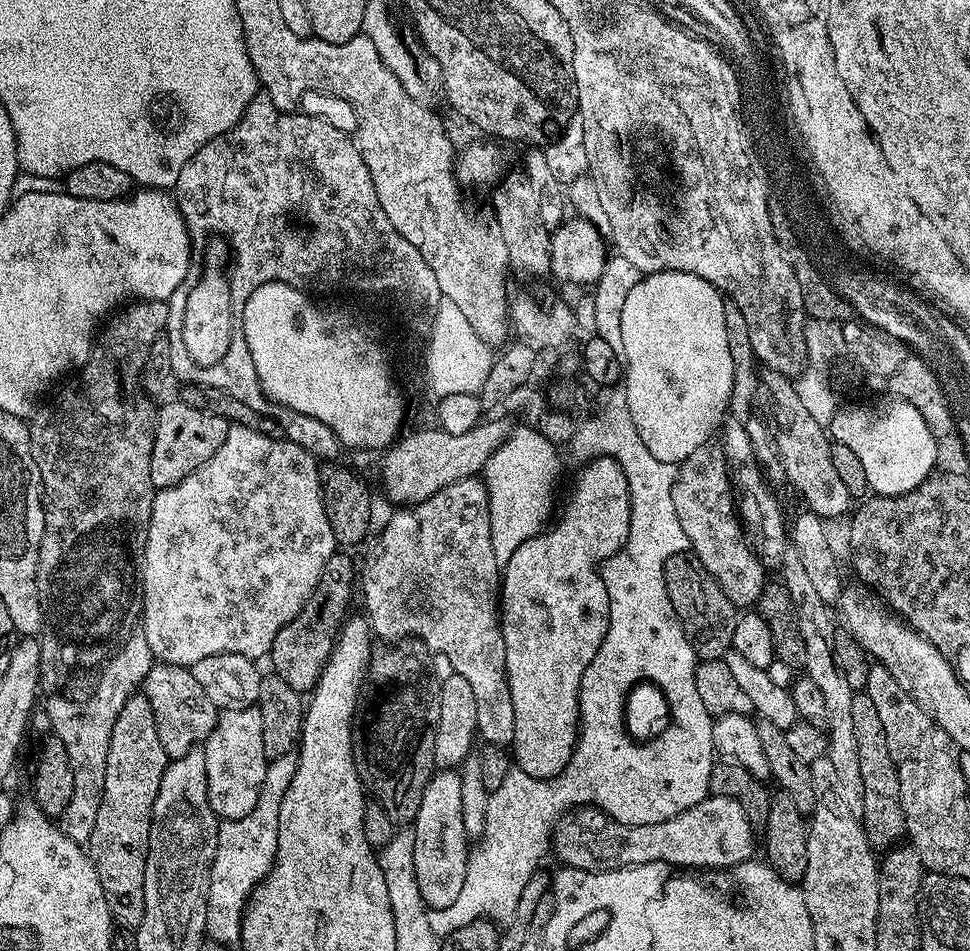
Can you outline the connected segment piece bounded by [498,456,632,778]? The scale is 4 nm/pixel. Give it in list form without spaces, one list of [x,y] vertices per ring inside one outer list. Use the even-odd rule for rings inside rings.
[[[599,456],[597,460],[589,460],[583,465],[584,468],[576,476],[576,481],[572,484],[572,489],[568,492],[568,501],[564,504],[564,513],[556,520],[556,525],[545,527],[538,535],[532,536],[526,542],[522,542],[522,546],[518,546],[518,550],[514,550],[514,554],[510,558],[510,562],[503,565],[502,579],[500,582],[500,603],[498,605],[498,611],[500,614],[500,629],[502,630],[502,638],[504,639],[504,645],[506,646],[506,670],[508,671],[508,685],[510,686],[510,698],[514,702],[514,738],[510,745],[511,755],[514,757],[515,767],[521,768],[522,771],[529,778],[551,778],[554,776],[560,776],[562,770],[570,762],[573,752],[576,751],[576,738],[578,735],[578,729],[580,726],[580,683],[582,682],[582,674],[586,670],[586,666],[590,666],[590,662],[594,662],[594,654],[598,654],[598,646],[602,646],[602,638],[606,638],[606,630],[608,629],[608,619],[610,618],[610,606],[608,605],[608,595],[606,594],[606,586],[604,585],[604,578],[601,569],[598,565],[605,559],[606,551],[604,552],[604,544],[616,544],[612,546],[622,546],[626,542],[628,537],[628,531],[630,530],[630,494],[628,493],[628,483],[626,482],[626,474],[622,470],[622,466],[616,460],[613,460],[611,456]]]

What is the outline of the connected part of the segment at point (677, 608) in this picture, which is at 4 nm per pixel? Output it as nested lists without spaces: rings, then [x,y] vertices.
[[[694,554],[671,556],[664,567],[666,594],[674,606],[674,614],[700,660],[719,660],[727,657],[734,638],[738,609],[722,594],[718,582],[698,562]]]

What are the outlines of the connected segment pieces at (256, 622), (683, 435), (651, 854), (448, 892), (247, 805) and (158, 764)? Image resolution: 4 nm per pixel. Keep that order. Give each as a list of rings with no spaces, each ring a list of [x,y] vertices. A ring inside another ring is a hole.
[[[241,424],[229,427],[226,442],[218,446],[214,458],[207,460],[201,468],[194,470],[186,478],[182,478],[182,482],[159,489],[153,495],[142,545],[142,567],[138,572],[138,580],[142,585],[142,608],[144,604],[142,638],[146,646],[150,646],[153,657],[159,663],[173,664],[179,668],[191,669],[192,665],[202,662],[202,658],[210,658],[210,654],[242,654],[248,660],[259,661],[259,656],[267,657],[271,653],[274,638],[278,638],[278,630],[282,630],[282,626],[286,626],[300,613],[314,586],[318,586],[318,578],[322,578],[322,566],[326,566],[326,562],[330,562],[330,558],[337,551],[334,530],[330,530],[330,518],[326,518],[320,493],[318,461],[306,454],[302,446],[289,440],[267,436]]]
[[[649,272],[638,282],[638,286],[634,286],[634,290],[630,290],[630,294],[626,294],[626,302],[622,302],[622,316],[620,318],[622,328],[622,387],[626,394],[630,418],[638,430],[638,438],[642,438],[642,442],[646,442],[646,450],[650,450],[650,454],[654,454],[654,458],[660,459],[661,462],[670,462],[677,466],[680,465],[683,460],[690,458],[690,454],[694,454],[694,450],[698,450],[703,444],[709,443],[709,441],[713,439],[712,435],[714,435],[715,432],[717,435],[718,429],[723,425],[726,417],[729,415],[732,402],[732,387],[734,386],[734,361],[730,359],[730,342],[726,342],[725,303],[725,297],[713,284],[706,282],[702,278],[698,278],[698,274],[694,274],[693,272]]]
[[[709,794],[702,802],[698,802],[690,810],[682,810],[674,818],[668,818],[666,822],[654,822],[650,826],[630,826],[619,824],[616,820],[610,820],[598,808],[581,806],[565,815],[555,825],[550,837],[551,855],[556,855],[559,862],[566,868],[577,868],[588,871],[614,871],[619,868],[642,866],[644,863],[664,862],[676,870],[696,870],[692,868],[732,868],[739,869],[740,865],[747,864],[758,852],[758,836],[754,833],[754,825],[734,802],[734,798],[714,796]]]
[[[456,770],[433,771],[410,828],[414,842],[414,874],[428,910],[452,906],[465,885],[470,839],[463,825],[460,775]]]
[[[259,707],[224,710],[203,745],[206,754],[206,786],[214,814],[221,820],[246,818],[260,797],[269,756],[262,750],[262,714]]]
[[[143,694],[131,696],[126,702],[126,706],[122,706],[122,714],[118,714],[118,722],[114,722],[114,730],[110,734],[110,754],[106,754],[106,786],[102,790],[102,802],[98,806],[98,819],[94,822],[94,834],[90,834],[86,845],[87,854],[98,874],[98,882],[102,882],[102,894],[106,894],[106,906],[112,911],[112,919],[117,925],[125,924],[128,930],[134,930],[140,925],[142,914],[146,910],[144,871],[146,870],[146,854],[148,853],[148,835],[150,834],[150,822],[154,810],[154,798],[158,798],[158,786],[162,786],[162,774],[168,768],[168,762],[166,750],[162,750],[162,742],[158,739],[158,730],[154,722],[154,710],[150,710],[150,702]]]

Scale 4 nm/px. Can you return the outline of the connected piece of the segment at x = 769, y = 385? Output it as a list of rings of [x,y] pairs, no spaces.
[[[765,371],[762,376],[762,392],[768,395],[768,412],[766,411],[766,423],[772,431],[773,444],[780,455],[780,465],[784,467],[784,480],[792,483],[792,488],[804,499],[803,507],[813,512],[815,516],[831,522],[835,516],[847,517],[854,508],[854,497],[846,490],[846,485],[838,479],[832,461],[833,441],[829,433],[814,418],[810,418],[810,410],[802,406],[802,398],[798,398],[798,390],[795,383],[789,377],[780,372]]]

